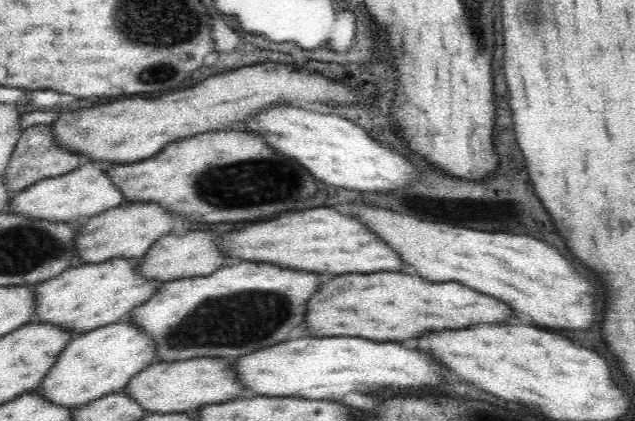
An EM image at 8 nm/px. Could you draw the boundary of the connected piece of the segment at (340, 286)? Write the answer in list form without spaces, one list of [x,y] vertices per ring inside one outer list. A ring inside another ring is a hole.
[[[351,273],[325,283],[309,301],[307,325],[319,337],[365,337],[373,341],[407,341],[427,333],[469,329],[479,323],[503,323],[513,317],[513,309],[467,289],[455,281],[437,283],[407,273]]]

